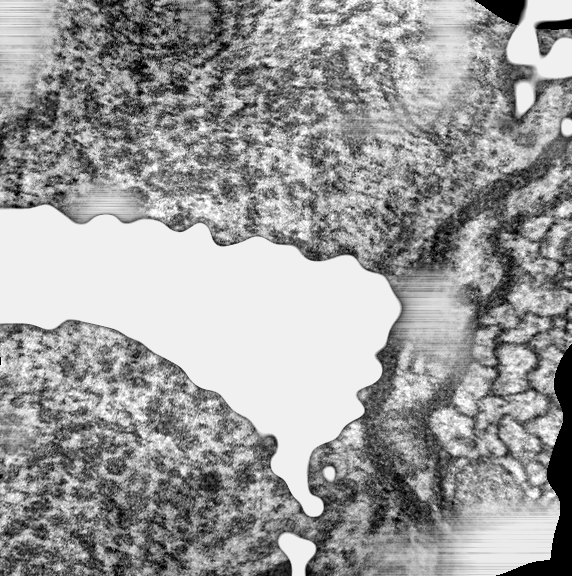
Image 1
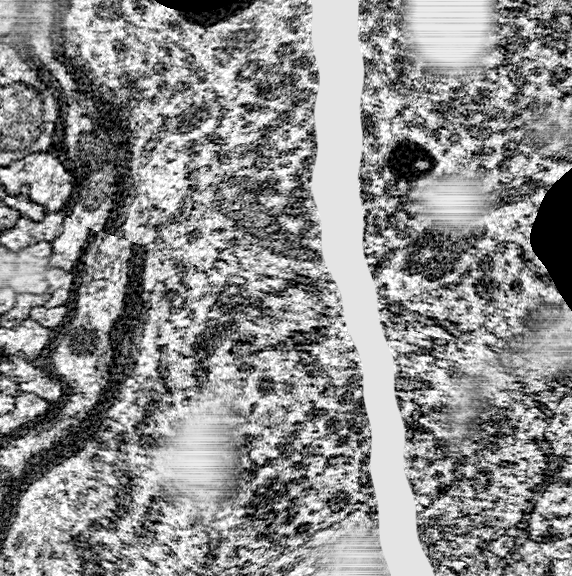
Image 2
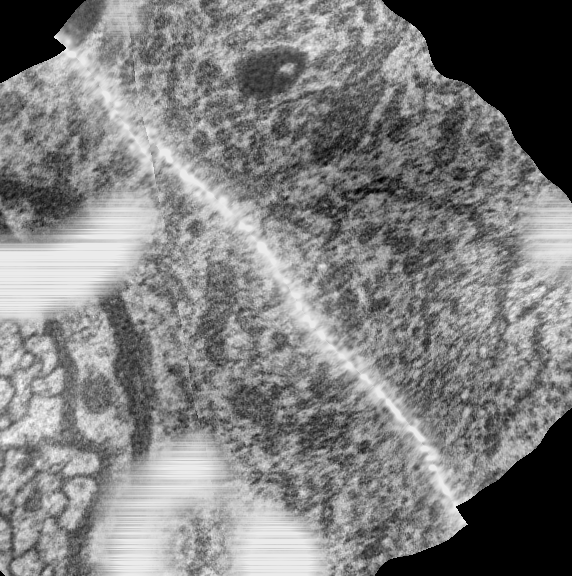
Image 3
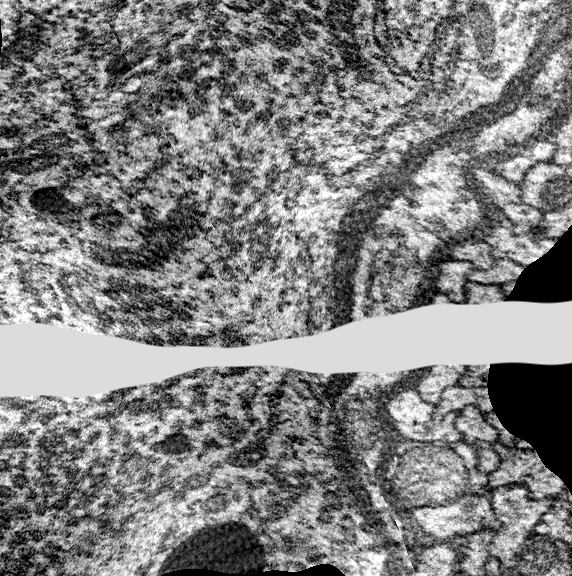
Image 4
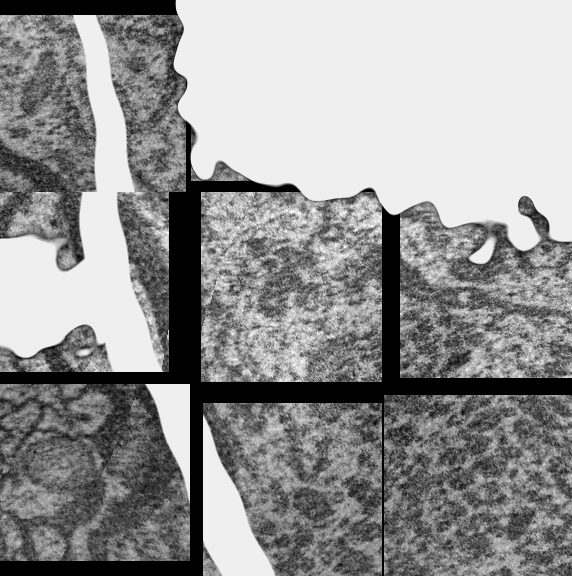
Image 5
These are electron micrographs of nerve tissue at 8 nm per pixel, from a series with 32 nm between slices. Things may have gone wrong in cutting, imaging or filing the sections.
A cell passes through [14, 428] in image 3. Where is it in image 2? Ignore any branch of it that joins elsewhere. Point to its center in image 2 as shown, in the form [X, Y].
[28, 337]

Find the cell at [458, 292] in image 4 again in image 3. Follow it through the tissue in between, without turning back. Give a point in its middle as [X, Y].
[42, 346]

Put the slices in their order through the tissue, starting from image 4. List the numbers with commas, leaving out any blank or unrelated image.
4, 1, 5, 2, 3

